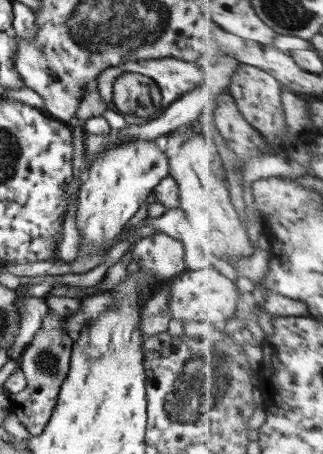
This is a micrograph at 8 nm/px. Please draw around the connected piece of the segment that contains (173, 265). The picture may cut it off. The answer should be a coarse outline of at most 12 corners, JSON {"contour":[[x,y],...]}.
{"contour":[[163,232],[131,246],[133,261],[168,282],[184,273],[185,244]]}

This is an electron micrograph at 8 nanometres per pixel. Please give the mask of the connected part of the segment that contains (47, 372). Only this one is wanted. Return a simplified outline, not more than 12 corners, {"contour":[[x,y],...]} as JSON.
{"contour":[[48,312],[17,357],[26,388],[10,408],[31,436],[44,430],[67,379],[66,316]]}

